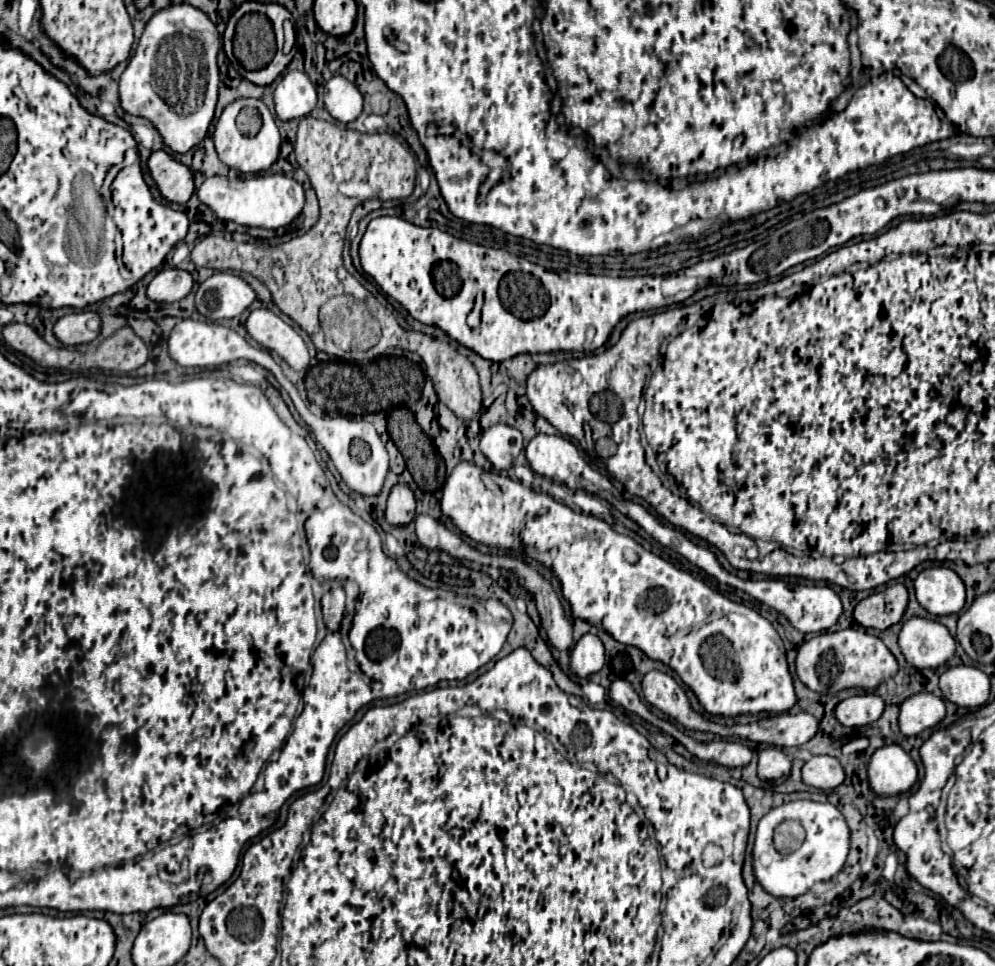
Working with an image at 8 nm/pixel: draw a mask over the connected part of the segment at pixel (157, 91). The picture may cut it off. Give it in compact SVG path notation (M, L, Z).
M184 3L160 9L146 23L136 51L120 75L122 109L146 117L172 151L184 153L192 149L206 137L214 117L220 83L216 65L218 49L220 35L204 11Z

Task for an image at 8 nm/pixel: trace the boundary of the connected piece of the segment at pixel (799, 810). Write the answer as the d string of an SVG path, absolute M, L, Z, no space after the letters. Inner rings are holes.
M790 801L780 807L774 807L758 823L754 843L754 875L768 893L776 897L798 897L806 893L814 883L830 881L834 875L838 875L838 871L844 867L848 851L850 851L850 829L836 805L816 801ZM784 819L798 819L806 829L804 843L790 855L778 853L772 843L772 833L776 825Z

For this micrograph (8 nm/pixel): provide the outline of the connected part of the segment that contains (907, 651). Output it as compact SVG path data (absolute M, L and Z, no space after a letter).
M910 617L904 621L898 643L906 661L916 669L936 669L956 651L956 641L950 631L928 617Z

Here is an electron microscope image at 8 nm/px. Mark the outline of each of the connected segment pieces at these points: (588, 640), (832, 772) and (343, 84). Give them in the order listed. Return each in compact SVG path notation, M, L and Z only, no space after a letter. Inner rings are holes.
M592 633L582 635L582 639L574 645L570 655L570 667L580 679L600 671L604 661L606 661L604 643L600 641L598 635L592 635Z
M814 755L802 767L802 781L810 787L830 791L844 781L844 769L836 757Z
M334 75L324 85L324 105L340 123L350 123L362 113L362 93L342 75Z

